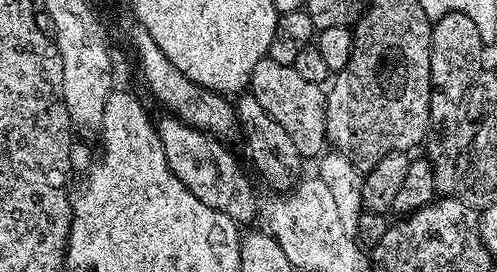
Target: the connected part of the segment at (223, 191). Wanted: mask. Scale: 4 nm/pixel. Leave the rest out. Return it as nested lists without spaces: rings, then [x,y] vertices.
[[[165,115],[162,121],[156,122],[157,134],[163,143],[163,155],[167,155],[167,163],[171,171],[199,199],[199,203],[207,203],[207,207],[215,207],[215,211],[223,211],[233,221],[244,223],[259,213],[259,196],[253,190],[247,174],[241,165],[224,149],[218,138],[210,137],[194,125],[188,125],[178,117]]]

